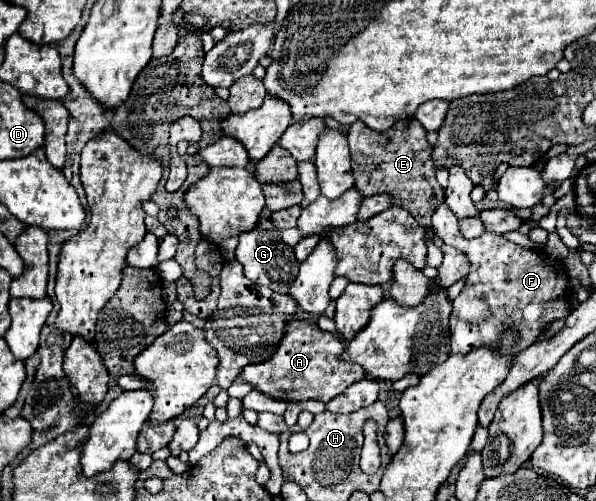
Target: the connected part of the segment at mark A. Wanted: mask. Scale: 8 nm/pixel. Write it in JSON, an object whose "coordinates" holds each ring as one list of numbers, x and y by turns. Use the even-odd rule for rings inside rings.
{"coordinates":[[294,319,288,321,286,335,280,341,276,353,266,363,246,365,240,373,240,379,270,399,282,401,314,399,328,403,330,399,340,395,340,391,346,391,346,387,364,377,364,369,360,365,344,361,340,357,342,351,344,343,334,333,322,333,316,323]]}

